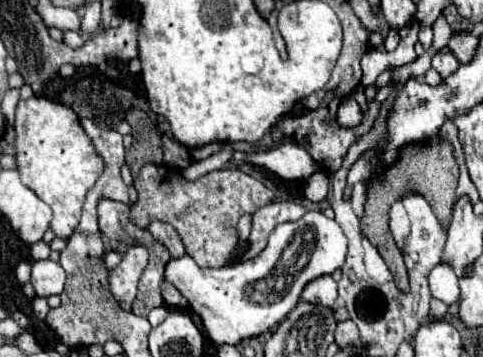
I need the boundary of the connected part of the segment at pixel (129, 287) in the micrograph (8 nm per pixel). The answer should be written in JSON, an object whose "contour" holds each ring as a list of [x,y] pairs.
{"contour":[[[130,246],[122,254],[122,262],[108,274],[110,292],[124,310],[132,310],[132,302],[136,298],[136,288],[138,288],[138,278],[142,276],[142,270],[148,264],[148,256],[150,256],[148,248]]]}

